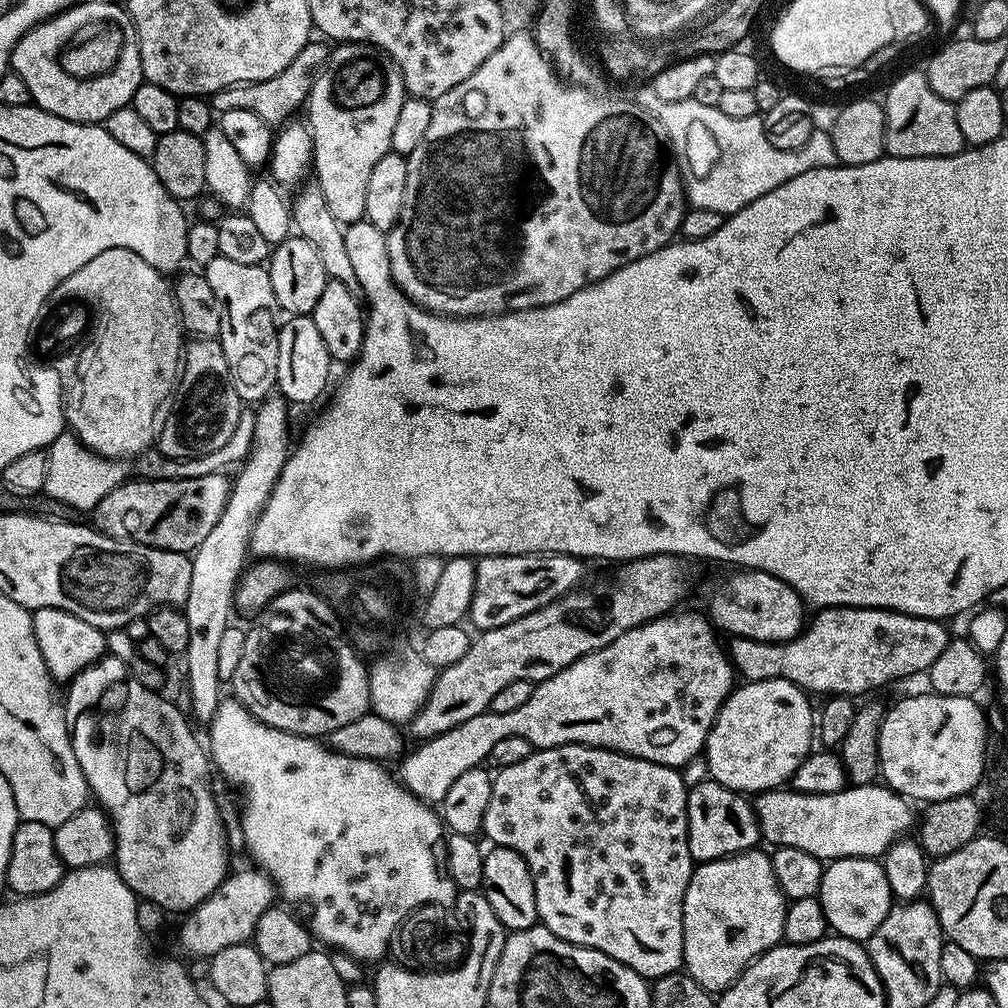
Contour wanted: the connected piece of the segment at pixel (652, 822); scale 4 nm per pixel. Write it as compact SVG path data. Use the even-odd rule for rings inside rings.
M563 744L557 748L541 748L533 750L530 758L522 758L522 762L514 762L514 766L506 766L499 769L495 773L492 782L492 797L490 798L490 806L486 806L486 818L484 819L483 835L488 835L492 839L491 843L498 848L509 848L518 854L522 854L522 858L526 858L526 862L532 871L534 878L534 890L536 891L536 914L539 923L543 927L548 928L555 936L562 938L571 944L577 944L583 948L593 948L602 954L606 954L610 958L614 958L618 962L622 962L630 970L634 970L640 976L649 982L655 982L659 976L669 976L671 972L678 972L684 968L684 931L682 930L682 906L686 898L686 886L692 877L692 869L694 861L690 854L690 846L688 845L688 790L689 785L684 784L684 780L680 777L681 773L675 768L667 768L661 764L655 764L649 760L642 758L634 758L627 756L621 752L611 752L605 748L591 748L585 744Z

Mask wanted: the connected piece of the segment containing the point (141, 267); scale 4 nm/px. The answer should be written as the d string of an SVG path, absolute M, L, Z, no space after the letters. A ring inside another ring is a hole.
M115 248L114 250L102 250L98 258L90 258L82 270L74 270L70 278L66 278L52 291L51 303L53 305L63 304L66 300L79 300L88 305L91 312L90 335L86 343L79 349L80 361L76 364L76 384L67 385L66 395L64 396L64 418L67 427L72 435L80 439L92 452L97 452L99 456L106 456L110 460L128 460L129 458L139 458L149 451L154 444L154 428L152 432L152 423L156 420L156 411L160 408L160 403L164 399L171 397L174 392L174 385L178 380L178 373L182 368L182 329L180 326L180 314L176 310L176 297L170 284L164 281L165 273L150 266L150 262L143 256L134 254L125 248Z

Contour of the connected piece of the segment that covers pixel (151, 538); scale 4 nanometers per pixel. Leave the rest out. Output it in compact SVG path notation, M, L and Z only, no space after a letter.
M211 472L202 474L202 478L181 480L129 478L98 502L94 527L116 540L133 540L151 548L191 554L202 538L214 530L214 522L222 518L222 510L232 492L232 480L226 477L224 472Z

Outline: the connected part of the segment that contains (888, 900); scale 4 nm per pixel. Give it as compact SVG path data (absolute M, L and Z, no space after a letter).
M848 856L831 861L825 867L818 899L829 927L837 935L857 942L866 942L894 906L883 863L867 856Z

